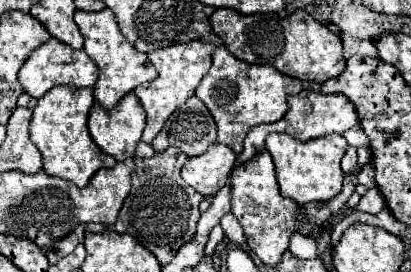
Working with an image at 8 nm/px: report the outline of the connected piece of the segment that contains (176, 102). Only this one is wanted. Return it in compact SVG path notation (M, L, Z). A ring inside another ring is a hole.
M189 41L189 43L181 43L181 45L171 45L165 49L157 49L149 53L149 61L153 63L153 67L157 69L157 79L151 83L143 83L135 87L135 95L141 101L145 113L147 113L147 127L143 131L141 141L151 143L153 137L161 131L161 127L165 125L165 121L169 119L169 115L181 107L189 97L195 95L197 85L201 83L203 75L209 71L211 67L211 55L215 51L213 43L203 43L203 41Z

